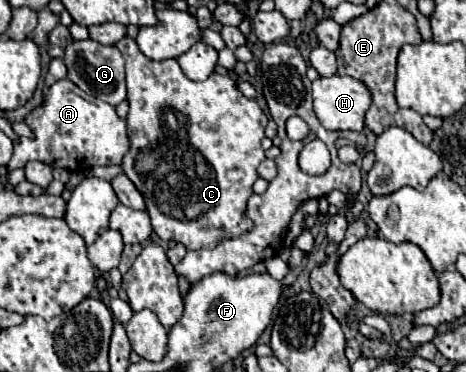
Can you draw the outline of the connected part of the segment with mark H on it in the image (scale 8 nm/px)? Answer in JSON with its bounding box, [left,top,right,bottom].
[313,75,371,131]

